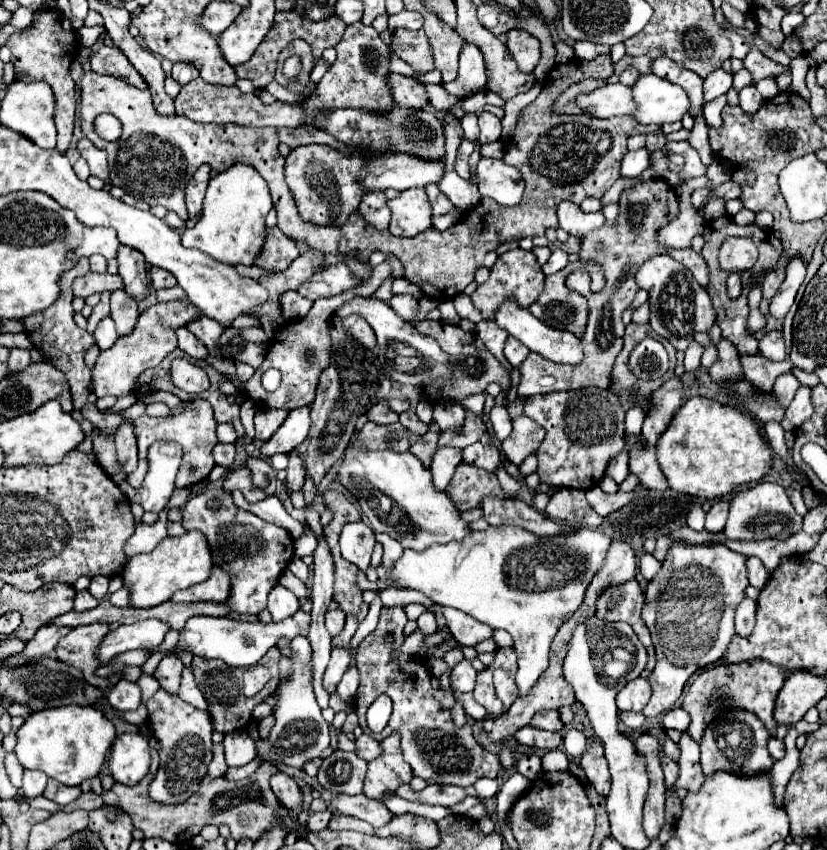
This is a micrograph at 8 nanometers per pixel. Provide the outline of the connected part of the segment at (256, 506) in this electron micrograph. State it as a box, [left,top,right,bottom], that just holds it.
[232,491,304,539]

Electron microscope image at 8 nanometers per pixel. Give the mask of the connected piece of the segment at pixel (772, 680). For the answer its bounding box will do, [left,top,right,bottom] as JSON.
[682,659,786,743]

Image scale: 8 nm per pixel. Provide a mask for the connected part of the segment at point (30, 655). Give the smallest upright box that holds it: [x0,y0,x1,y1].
[24,625,70,661]

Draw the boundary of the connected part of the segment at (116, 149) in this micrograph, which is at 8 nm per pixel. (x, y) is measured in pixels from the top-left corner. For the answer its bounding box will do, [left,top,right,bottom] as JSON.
[80,71,340,261]

